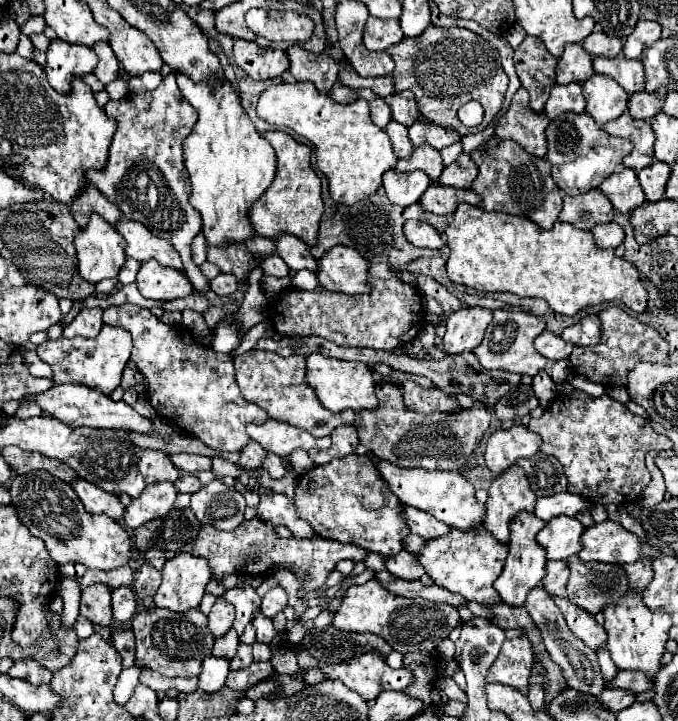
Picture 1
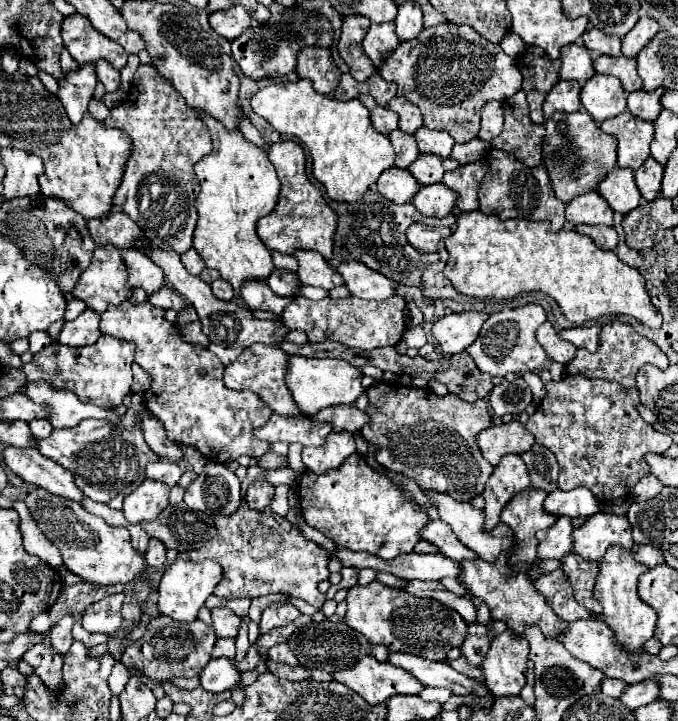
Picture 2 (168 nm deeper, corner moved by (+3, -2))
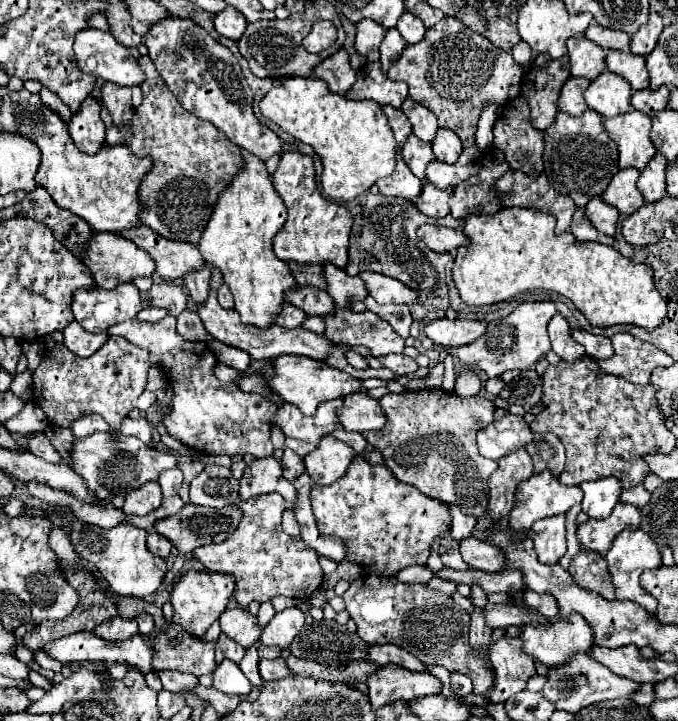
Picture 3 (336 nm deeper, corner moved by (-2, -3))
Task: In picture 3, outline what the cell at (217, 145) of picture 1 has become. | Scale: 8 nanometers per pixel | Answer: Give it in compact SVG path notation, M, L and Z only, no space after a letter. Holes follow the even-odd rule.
M241 150L241 156L245 158L245 168L233 178L229 188L221 192L199 240L199 252L207 264L221 270L225 284L235 296L235 310L241 320L257 328L269 328L283 308L285 292L297 288L287 262L281 262L273 254L273 238L283 228L287 210L271 184L265 162L249 156L245 150Z

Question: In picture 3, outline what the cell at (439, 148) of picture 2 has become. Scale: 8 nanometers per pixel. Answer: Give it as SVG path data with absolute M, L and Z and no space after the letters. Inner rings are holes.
M445 128L437 130L437 136L431 142L431 146L433 146L433 152L435 152L437 160L445 162L445 164L455 164L461 150L463 150L463 144L461 144L459 136L451 130L445 130Z

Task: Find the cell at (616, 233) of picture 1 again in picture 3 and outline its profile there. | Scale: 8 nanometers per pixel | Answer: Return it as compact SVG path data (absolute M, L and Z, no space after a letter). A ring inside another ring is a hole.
M577 208L575 210L575 216L573 216L573 222L571 222L571 234L579 240L579 242L599 242L599 244L607 244L607 246L613 246L613 238L597 232L591 224L589 224L589 218L585 216L585 210Z

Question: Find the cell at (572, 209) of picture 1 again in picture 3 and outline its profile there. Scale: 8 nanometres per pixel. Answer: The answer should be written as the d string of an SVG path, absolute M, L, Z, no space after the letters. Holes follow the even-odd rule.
M593 198L585 206L585 212L587 212L593 228L597 228L599 232L603 232L607 236L615 236L617 218L619 218L619 210L615 206L605 204L601 198Z

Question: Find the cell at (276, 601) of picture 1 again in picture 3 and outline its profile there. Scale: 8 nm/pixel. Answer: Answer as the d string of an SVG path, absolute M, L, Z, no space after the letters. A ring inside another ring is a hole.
M287 608L273 616L261 634L261 644L289 648L295 634L303 626L303 612L299 608Z

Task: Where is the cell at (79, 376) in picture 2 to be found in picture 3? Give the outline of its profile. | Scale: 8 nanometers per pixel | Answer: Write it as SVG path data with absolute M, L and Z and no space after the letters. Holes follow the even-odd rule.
M111 336L105 346L89 358L73 356L73 352L59 344L41 358L41 364L33 372L35 404L45 412L51 424L61 428L69 428L73 420L85 414L99 414L109 424L109 432L117 436L121 422L135 408L135 400L147 386L149 366L149 352L121 336Z

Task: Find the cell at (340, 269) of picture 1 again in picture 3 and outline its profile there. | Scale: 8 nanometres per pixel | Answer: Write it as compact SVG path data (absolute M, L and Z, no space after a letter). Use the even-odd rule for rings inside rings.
M363 272L359 274L365 284L369 294L379 302L379 304L415 304L419 302L417 294L407 288L405 284L401 284L397 278L389 278L383 274L373 274L373 272Z

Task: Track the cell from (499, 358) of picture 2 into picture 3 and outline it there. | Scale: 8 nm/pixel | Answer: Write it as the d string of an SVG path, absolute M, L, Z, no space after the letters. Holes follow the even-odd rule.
M525 302L515 312L511 312L507 318L489 322L487 332L483 336L479 336L477 340L473 340L471 344L465 344L461 348L435 346L435 350L437 352L445 350L447 354L457 356L463 364L479 366L489 378L501 376L503 372L515 370L515 368L527 370L533 364L537 364L537 360L551 350L551 342L547 336L547 322L553 318L555 312L557 310L555 310L553 302Z

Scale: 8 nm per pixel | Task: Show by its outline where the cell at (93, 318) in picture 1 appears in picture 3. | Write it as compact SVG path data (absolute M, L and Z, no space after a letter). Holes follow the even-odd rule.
M73 320L71 324L67 324L67 328L63 330L63 344L67 346L67 350L71 350L77 356L93 356L105 342L107 342L107 334L89 334L81 328L81 324L77 320Z

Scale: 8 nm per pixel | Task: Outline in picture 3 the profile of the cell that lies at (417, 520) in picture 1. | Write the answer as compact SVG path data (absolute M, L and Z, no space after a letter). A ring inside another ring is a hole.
M475 538L461 542L461 556L471 568L485 572L501 572L501 564L505 564L505 556L493 544L481 544Z

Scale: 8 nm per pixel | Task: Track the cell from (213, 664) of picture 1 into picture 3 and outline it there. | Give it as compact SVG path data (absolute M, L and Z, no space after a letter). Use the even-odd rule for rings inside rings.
M223 660L213 672L213 688L231 696L245 696L251 692L253 686L237 664L233 664L231 660Z

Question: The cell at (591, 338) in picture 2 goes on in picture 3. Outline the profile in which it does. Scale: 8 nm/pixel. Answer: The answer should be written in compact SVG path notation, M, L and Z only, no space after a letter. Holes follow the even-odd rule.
M573 330L573 338L581 346L585 346L587 356L591 356L595 360L603 360L603 358L613 356L613 346L611 346L611 340L607 336L595 336L587 330Z

